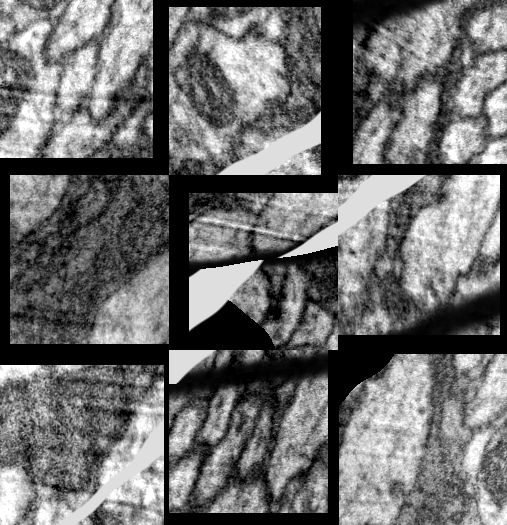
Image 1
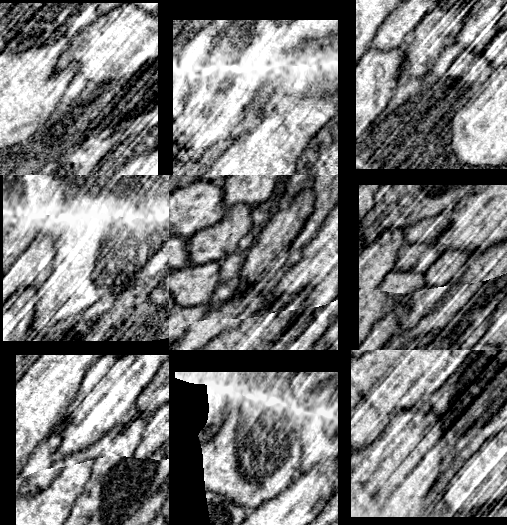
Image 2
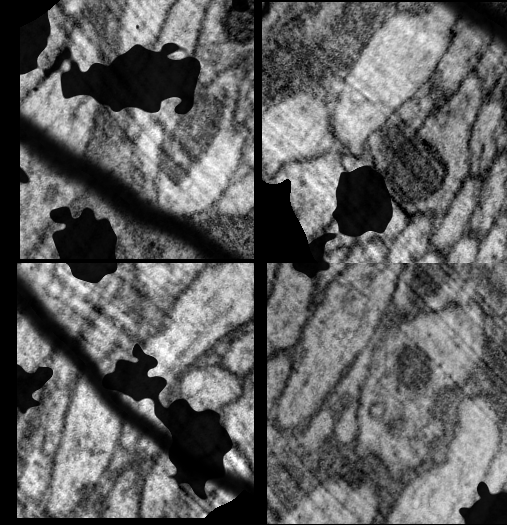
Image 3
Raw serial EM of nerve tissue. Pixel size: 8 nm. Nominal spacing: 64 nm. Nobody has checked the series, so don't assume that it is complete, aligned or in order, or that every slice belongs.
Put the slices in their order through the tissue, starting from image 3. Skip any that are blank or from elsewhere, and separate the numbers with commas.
3, 1, 2

